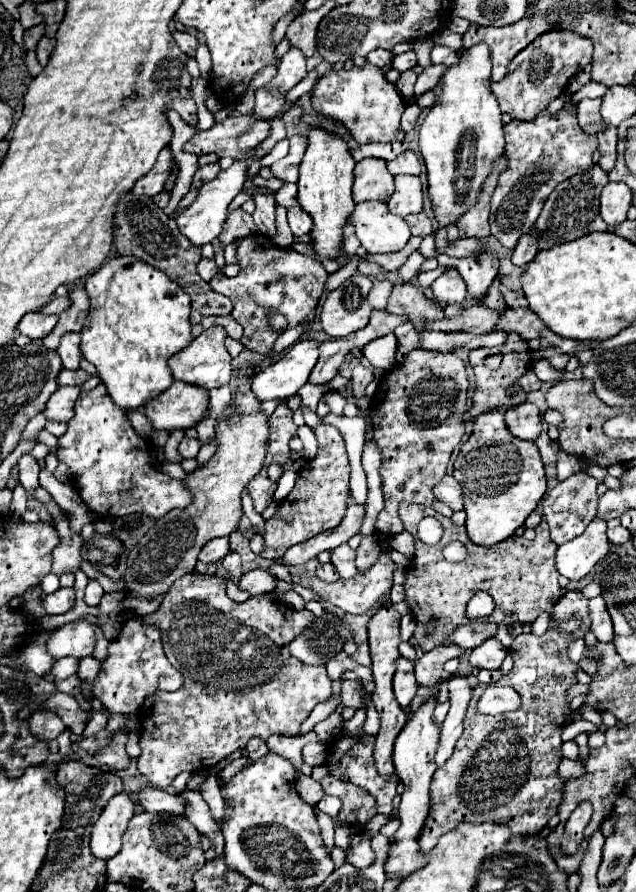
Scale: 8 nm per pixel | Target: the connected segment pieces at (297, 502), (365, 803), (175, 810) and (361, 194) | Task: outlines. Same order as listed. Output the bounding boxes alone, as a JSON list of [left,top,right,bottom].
[[262,425,350,561],[322,777,374,827],[138,789,186,815],[354,159,394,201]]

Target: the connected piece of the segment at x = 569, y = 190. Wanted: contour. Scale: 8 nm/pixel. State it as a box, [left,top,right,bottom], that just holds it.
[536,163,608,249]

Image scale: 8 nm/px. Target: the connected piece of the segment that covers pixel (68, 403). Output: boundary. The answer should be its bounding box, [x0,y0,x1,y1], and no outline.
[44,387,80,421]

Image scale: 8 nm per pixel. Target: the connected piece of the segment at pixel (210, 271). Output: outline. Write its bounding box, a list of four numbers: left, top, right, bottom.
[198,259,218,281]

